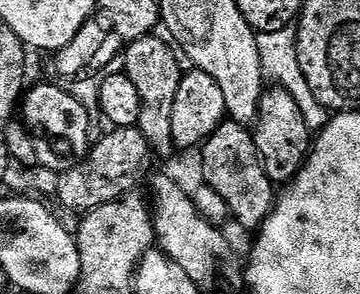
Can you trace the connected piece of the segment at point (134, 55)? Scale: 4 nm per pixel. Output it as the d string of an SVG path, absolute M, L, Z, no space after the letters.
M148 36L128 46L121 55L122 69L129 76L129 80L133 80L137 96L141 96L139 130L156 155L167 154L176 149L173 138L173 104L176 103L178 86L185 70L184 67L179 67L180 55L175 55L175 52L169 44Z

